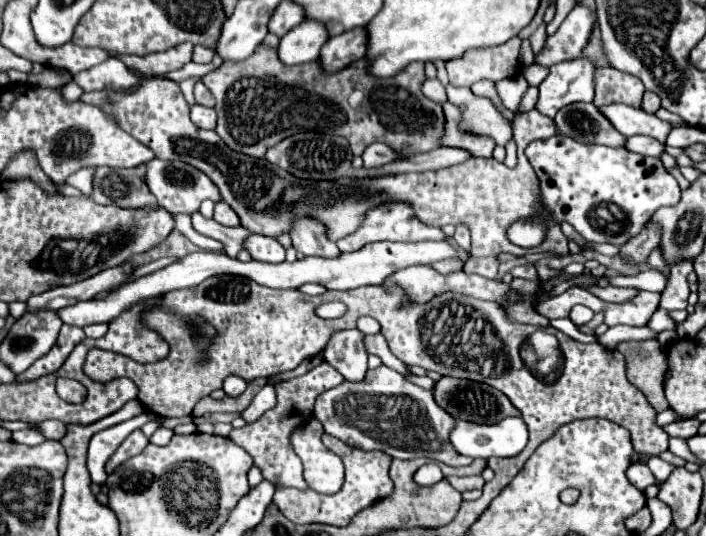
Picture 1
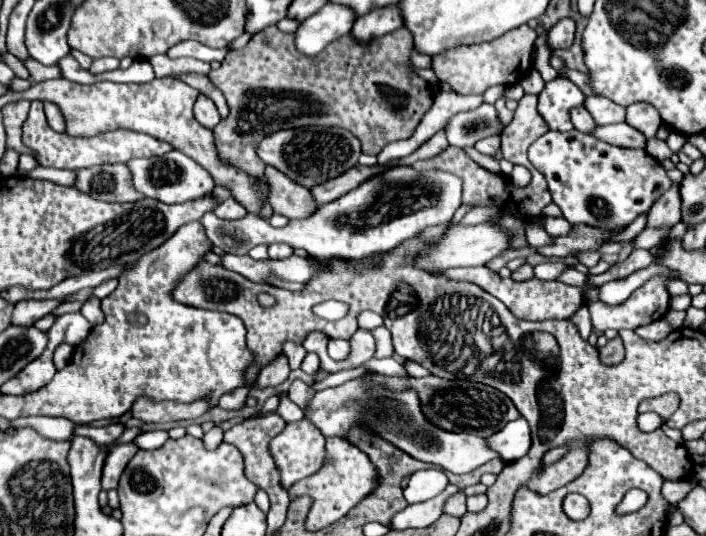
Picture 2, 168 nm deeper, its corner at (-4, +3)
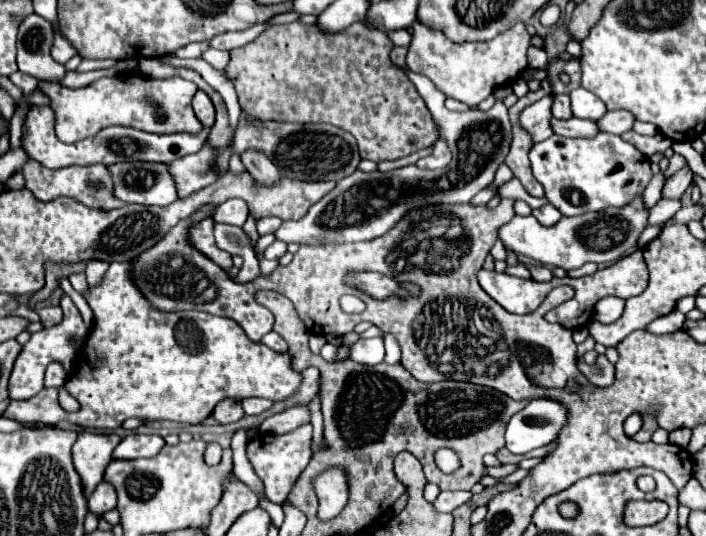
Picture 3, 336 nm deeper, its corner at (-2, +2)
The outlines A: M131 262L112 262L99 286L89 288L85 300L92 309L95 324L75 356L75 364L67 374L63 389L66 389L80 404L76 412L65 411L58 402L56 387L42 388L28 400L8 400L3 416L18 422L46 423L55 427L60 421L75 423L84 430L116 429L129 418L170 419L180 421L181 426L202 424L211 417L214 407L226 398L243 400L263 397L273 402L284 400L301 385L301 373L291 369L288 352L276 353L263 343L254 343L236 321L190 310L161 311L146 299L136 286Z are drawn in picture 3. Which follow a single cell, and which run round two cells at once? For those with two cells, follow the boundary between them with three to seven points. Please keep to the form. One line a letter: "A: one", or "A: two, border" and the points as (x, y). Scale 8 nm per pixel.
A: one

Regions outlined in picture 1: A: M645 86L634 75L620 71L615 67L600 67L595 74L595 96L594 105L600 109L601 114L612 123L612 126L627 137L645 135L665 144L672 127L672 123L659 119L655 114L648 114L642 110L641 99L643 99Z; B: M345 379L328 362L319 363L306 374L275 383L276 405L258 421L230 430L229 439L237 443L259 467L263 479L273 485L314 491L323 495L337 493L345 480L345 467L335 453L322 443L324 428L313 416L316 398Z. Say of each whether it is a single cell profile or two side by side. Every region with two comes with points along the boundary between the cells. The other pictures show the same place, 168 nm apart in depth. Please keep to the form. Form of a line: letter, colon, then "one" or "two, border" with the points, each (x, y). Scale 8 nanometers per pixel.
A: two, border (598, 107), (612, 103), (623, 103), (640, 108)
B: two, border (313, 416), (301, 424), (290, 437), (292, 450), (300, 460), (302, 476), (308, 487)

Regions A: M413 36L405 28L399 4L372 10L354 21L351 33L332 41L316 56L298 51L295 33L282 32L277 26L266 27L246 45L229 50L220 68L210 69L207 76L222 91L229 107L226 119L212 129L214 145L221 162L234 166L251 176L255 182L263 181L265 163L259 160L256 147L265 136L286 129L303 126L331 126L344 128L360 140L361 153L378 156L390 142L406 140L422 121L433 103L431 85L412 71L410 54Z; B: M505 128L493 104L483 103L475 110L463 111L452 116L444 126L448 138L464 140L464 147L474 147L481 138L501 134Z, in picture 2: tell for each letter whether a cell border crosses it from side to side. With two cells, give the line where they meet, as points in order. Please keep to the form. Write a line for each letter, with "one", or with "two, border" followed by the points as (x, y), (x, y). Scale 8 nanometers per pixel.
A: two, border (404, 27), (399, 27), (390, 33), (368, 40), (357, 39), (351, 32)
B: one

